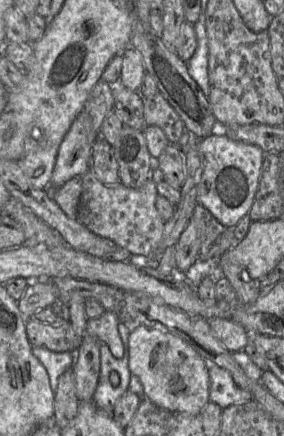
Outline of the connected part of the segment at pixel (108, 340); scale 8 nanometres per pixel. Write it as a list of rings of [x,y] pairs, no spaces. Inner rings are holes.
[[[109,311],[98,318],[87,320],[86,335],[95,338],[99,342],[106,343],[111,353],[116,358],[123,356],[123,343],[118,332],[120,321],[117,316]]]

